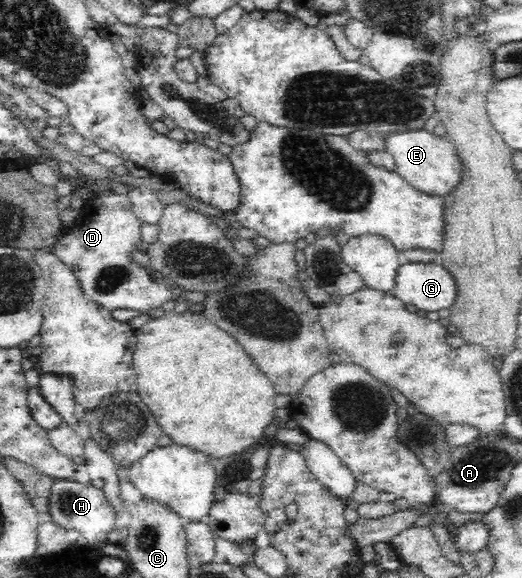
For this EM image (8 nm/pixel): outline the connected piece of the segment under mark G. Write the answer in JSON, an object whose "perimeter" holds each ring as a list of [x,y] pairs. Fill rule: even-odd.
{"perimeter":[[[437,263],[399,266],[393,295],[421,311],[447,313],[457,297],[455,278]]]}

